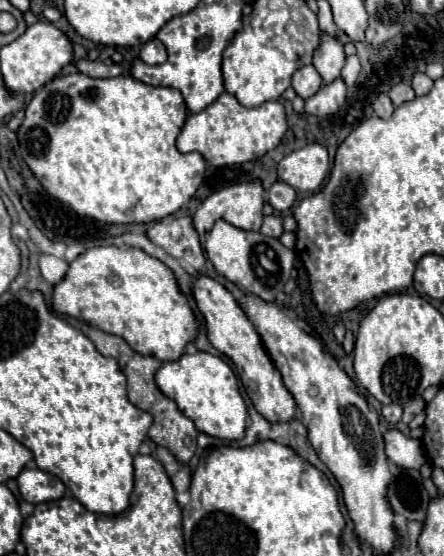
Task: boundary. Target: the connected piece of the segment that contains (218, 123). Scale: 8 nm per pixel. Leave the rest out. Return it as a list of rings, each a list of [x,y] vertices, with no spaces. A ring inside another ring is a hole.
[[[224,91],[210,107],[186,119],[176,139],[176,147],[180,153],[198,151],[210,165],[226,167],[258,159],[268,151],[276,149],[282,143],[286,131],[288,131],[286,111],[280,101],[268,101],[260,107],[246,109],[236,101],[234,95]]]

